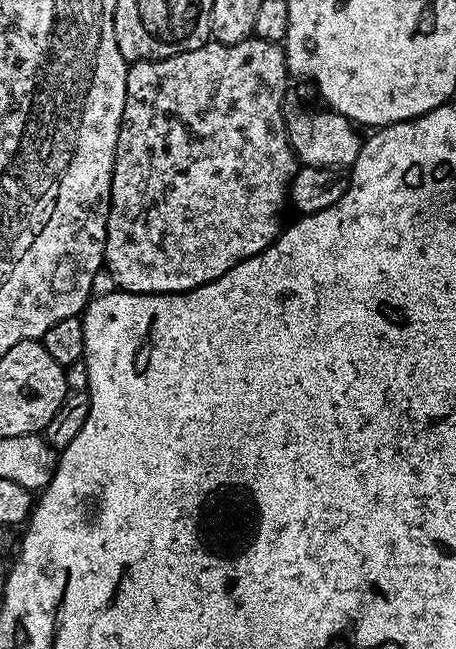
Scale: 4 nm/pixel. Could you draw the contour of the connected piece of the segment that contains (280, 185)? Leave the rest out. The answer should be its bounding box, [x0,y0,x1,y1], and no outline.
[103,38,298,292]

